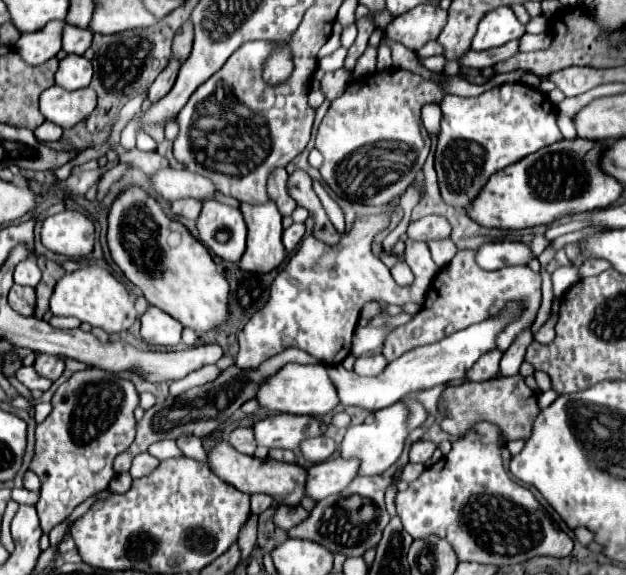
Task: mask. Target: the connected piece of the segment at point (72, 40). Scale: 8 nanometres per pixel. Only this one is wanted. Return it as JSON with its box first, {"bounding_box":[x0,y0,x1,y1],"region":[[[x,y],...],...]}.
{"bounding_box":[63,24,93,56],"region":[[[67,24],[63,30],[63,50],[67,54],[81,56],[91,46],[91,38],[93,38],[93,32],[89,28],[75,28],[75,26]]]}

